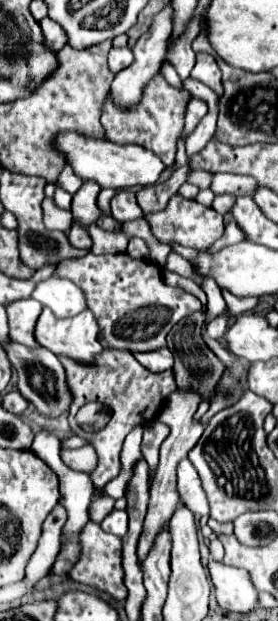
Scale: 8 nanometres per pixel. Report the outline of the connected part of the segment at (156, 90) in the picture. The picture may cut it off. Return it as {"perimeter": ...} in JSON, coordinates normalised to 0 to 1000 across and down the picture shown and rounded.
{"perimeter":[[[558,119],[522,135],[507,161],[478,171],[428,171],[399,158],[399,151],[385,151],[363,174],[363,200],[392,225],[435,229],[435,232],[500,232],[514,238],[536,238],[594,261],[594,267],[615,267],[629,261],[637,222],[658,213],[665,177],[687,158],[694,158],[687,148],[673,148],[665,142],[629,142],[601,135],[601,129],[579,119]]]}

